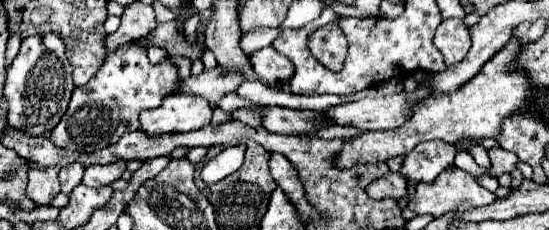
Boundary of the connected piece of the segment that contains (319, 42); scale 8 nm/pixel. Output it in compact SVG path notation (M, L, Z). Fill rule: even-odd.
M334 22L334 24L326 24L326 28L318 28L310 32L310 52L326 68L338 72L348 52L348 40L342 28Z

